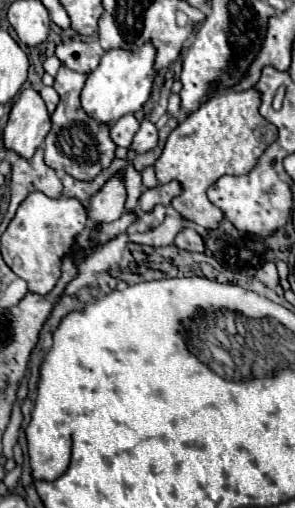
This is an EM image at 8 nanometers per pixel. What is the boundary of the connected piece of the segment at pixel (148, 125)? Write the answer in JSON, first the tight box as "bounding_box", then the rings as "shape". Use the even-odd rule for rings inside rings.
{"bounding_box":[131,119,159,153],"shape":[[[143,119],[141,121],[141,129],[135,133],[135,139],[133,139],[131,147],[137,153],[147,153],[149,149],[153,149],[157,145],[157,139],[159,139],[157,127],[149,119]]]}

